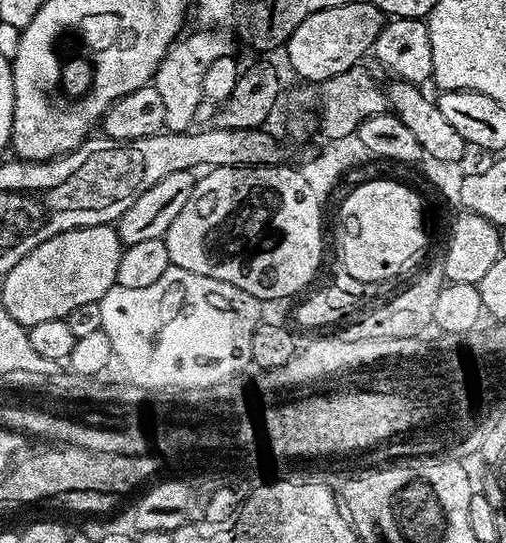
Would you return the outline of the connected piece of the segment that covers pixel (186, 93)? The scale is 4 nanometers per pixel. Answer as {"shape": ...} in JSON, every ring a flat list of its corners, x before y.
{"shape":[[201,28,194,34,186,33,184,37,173,43,159,64,154,74,152,85,156,86,159,96,163,96,165,112,165,130,169,132,185,132,194,125,195,108,198,107,203,92,203,76,212,62,223,56,234,56,233,38,225,28]]}

